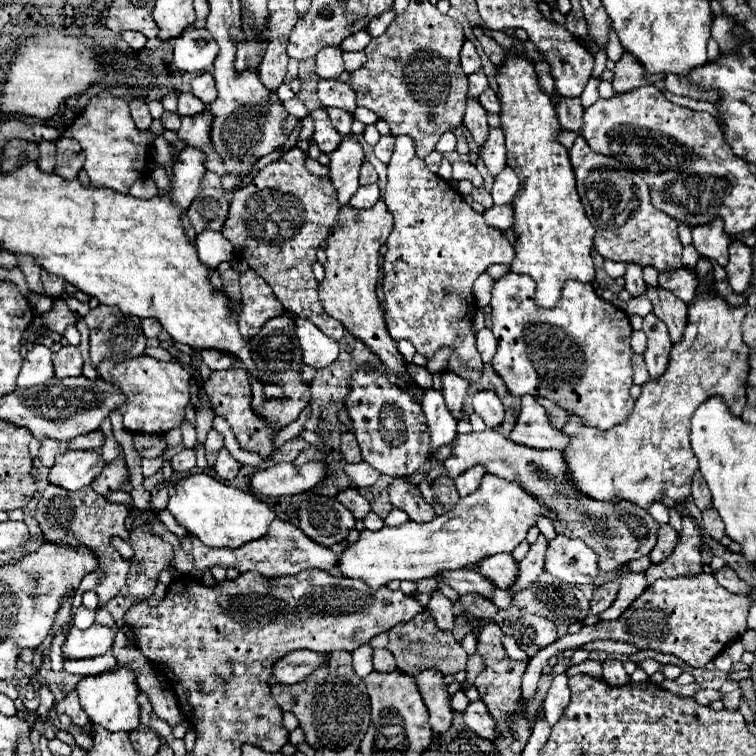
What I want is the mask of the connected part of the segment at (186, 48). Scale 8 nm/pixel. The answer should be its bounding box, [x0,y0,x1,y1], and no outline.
[175,28,219,72]

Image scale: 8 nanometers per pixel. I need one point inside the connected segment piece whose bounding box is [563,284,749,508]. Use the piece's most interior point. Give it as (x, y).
(648, 459)

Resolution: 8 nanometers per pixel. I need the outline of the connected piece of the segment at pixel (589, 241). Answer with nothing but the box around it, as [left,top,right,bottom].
[497,54,595,308]

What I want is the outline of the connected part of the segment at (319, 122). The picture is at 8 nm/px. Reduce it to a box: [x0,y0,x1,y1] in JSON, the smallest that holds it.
[309,108,341,154]

